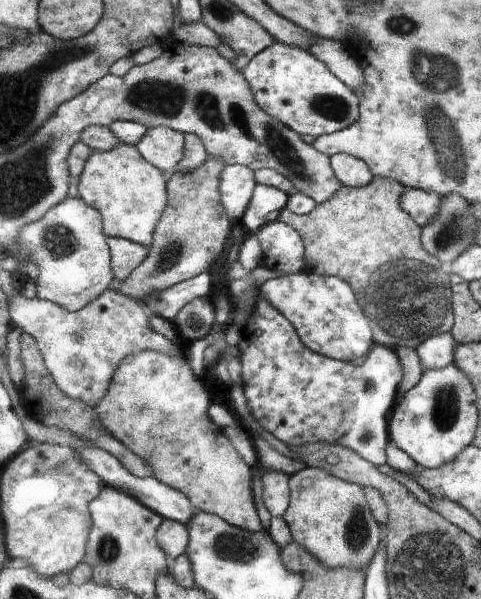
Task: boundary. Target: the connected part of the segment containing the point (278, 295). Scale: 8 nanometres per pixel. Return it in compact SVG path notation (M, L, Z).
M308 271L283 275L265 282L258 297L267 299L296 328L301 342L314 353L351 363L371 350L371 322L359 308L351 287L343 279Z

